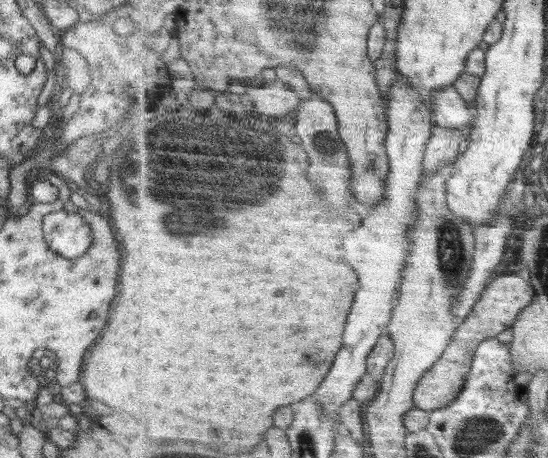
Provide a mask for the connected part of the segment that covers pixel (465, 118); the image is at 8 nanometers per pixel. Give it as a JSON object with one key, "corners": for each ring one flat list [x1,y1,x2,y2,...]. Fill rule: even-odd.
{"corners":[[447,86,435,93,434,118,438,128,466,129,478,117,476,108,471,108,455,86]]}

